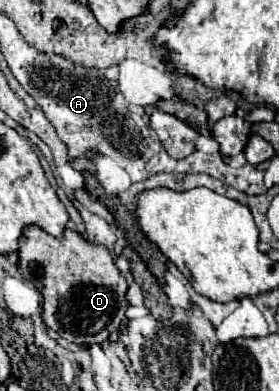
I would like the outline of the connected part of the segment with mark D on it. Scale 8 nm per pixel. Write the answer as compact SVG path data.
M27 227L21 235L19 245L19 267L25 279L33 281L43 295L43 321L57 335L77 345L103 345L109 341L111 333L119 333L125 325L125 311L129 307L127 301L127 281L121 271L115 267L113 257L107 247L85 241L79 233L67 229L65 237L57 239L45 233L39 227Z

